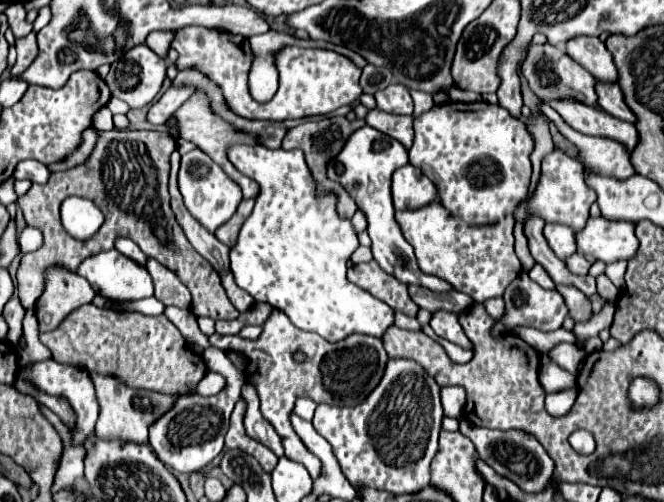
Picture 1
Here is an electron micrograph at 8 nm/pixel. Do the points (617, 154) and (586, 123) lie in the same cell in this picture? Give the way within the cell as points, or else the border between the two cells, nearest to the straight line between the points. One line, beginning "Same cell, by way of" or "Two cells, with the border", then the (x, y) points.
Two cells, with the border (549, 103), (573, 129), (585, 135), (614, 139), (619, 141), (619, 143), (623, 143), (631, 152)

